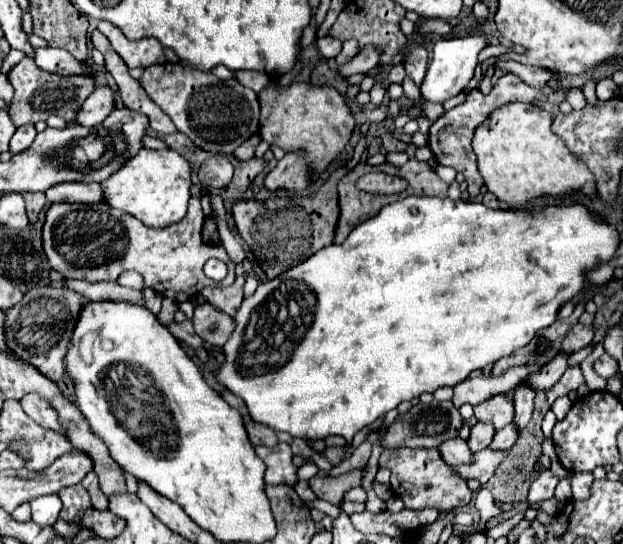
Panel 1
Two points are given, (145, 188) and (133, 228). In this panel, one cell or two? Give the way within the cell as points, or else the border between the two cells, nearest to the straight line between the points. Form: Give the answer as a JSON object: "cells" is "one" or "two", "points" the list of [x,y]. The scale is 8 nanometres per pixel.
{"cells":"two","points":[[106,202],[115,209],[133,215],[150,230],[165,230],[167,227],[175,225],[175,223],[180,223],[185,218],[189,201],[193,196]]}

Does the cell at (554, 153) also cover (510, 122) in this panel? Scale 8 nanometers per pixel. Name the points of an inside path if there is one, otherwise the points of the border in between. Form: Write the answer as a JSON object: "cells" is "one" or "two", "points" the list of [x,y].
{"cells":"one","points":[[530,136]]}

